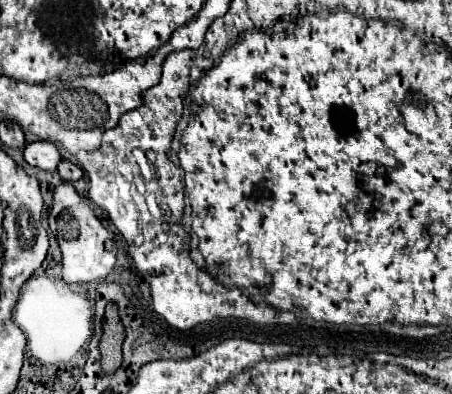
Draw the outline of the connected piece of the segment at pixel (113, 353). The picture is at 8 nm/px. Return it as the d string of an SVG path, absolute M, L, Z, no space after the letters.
M112 303L106 305L106 315L104 315L104 335L100 341L100 351L102 351L102 369L106 373L114 373L120 363L122 363L122 343L126 337L126 329L120 321L118 307Z

